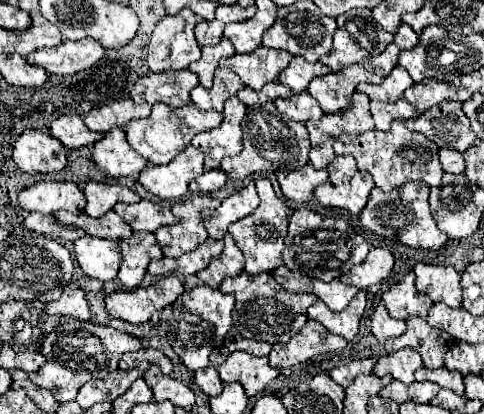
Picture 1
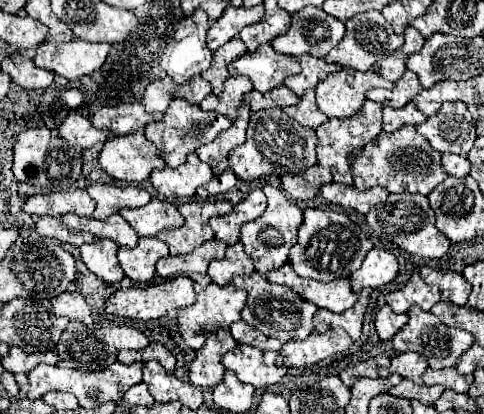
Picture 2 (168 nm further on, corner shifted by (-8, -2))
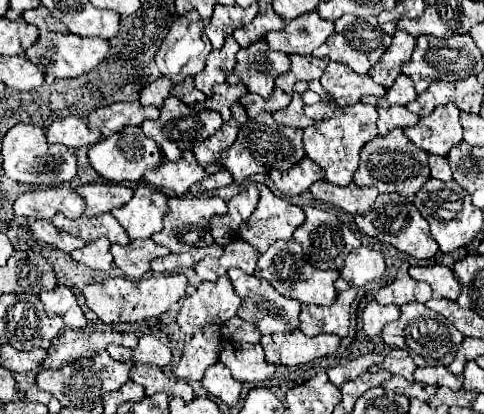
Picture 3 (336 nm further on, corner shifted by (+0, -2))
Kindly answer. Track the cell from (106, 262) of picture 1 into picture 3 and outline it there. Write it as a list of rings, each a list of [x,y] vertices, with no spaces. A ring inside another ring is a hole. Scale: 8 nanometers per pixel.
[[[98,239],[88,245],[84,245],[78,251],[72,251],[72,259],[78,263],[88,265],[90,269],[96,271],[108,271],[112,267],[112,255],[110,255],[110,241],[108,239]]]

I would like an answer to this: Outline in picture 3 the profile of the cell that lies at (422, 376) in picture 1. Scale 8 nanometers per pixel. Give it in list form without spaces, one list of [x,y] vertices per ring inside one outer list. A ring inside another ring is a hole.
[[[424,367],[424,369],[416,369],[414,379],[418,383],[426,383],[426,385],[434,385],[434,387],[450,387],[454,391],[458,391],[462,387],[464,377],[462,375],[452,375],[446,367]]]

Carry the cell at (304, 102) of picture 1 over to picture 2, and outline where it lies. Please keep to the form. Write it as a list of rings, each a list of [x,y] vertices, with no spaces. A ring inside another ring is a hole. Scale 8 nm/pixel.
[[[308,89],[308,93],[304,93],[300,97],[300,103],[294,107],[284,107],[284,113],[292,119],[296,119],[302,127],[310,127],[316,129],[320,123],[324,123],[328,117],[318,109],[316,105],[316,93],[314,89]]]

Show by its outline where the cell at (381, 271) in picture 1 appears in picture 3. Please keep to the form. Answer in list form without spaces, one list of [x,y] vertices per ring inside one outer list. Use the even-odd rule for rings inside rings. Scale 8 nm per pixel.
[[[358,247],[354,253],[346,257],[344,269],[340,271],[340,279],[336,281],[338,291],[346,291],[350,287],[362,287],[366,283],[378,281],[384,275],[384,257],[378,251],[368,247]]]

